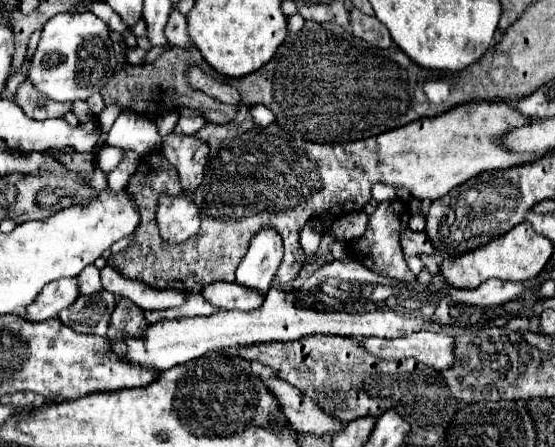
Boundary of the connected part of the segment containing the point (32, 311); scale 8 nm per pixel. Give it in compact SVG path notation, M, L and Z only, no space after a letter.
M76 277L50 282L42 289L40 297L36 297L36 301L26 309L26 319L46 321L50 317L58 317L58 313L72 305L76 297L80 297L80 285Z

